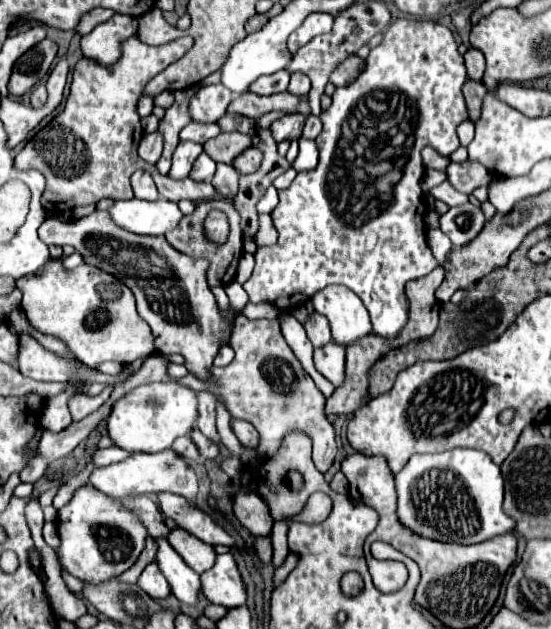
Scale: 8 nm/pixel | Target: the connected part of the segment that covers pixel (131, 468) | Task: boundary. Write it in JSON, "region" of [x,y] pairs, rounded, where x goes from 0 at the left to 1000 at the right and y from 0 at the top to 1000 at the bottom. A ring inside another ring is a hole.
{"region":[[[309,714],[290,717],[290,720],[240,720],[221,736],[203,736],[196,742],[171,742],[171,749],[160,758],[160,768],[171,771],[178,781],[192,784],[196,790],[207,790],[207,793],[305,781],[305,784],[330,787],[341,797],[352,797],[356,781],[359,781],[352,749],[345,742],[338,742],[334,730]]]}

